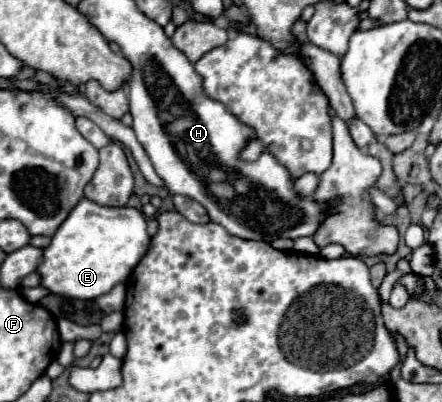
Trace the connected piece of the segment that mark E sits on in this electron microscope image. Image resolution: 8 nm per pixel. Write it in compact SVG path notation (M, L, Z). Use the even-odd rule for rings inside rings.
M80 199L68 219L56 229L48 247L42 249L42 263L36 267L40 285L52 295L72 299L98 299L114 285L124 283L150 247L146 219L132 207L104 207Z

